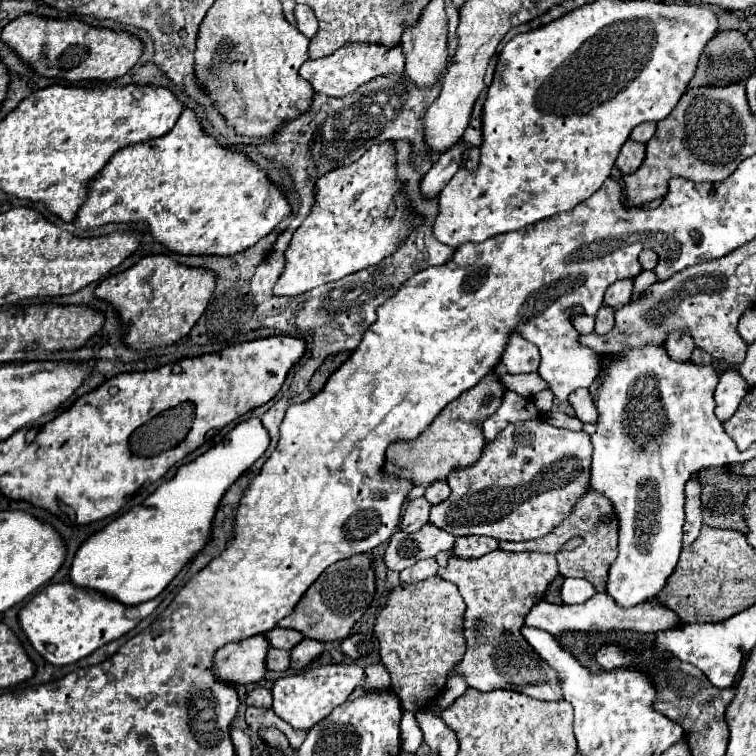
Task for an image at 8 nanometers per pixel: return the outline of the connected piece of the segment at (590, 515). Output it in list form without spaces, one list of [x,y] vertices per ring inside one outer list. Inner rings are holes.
[[[588,490],[578,504],[574,506],[572,514],[556,526],[550,534],[546,534],[540,540],[530,540],[530,542],[500,542],[500,548],[506,552],[544,552],[544,554],[554,554],[558,560],[558,570],[562,576],[576,576],[588,580],[598,592],[606,590],[606,580],[608,580],[608,568],[616,560],[618,552],[618,518],[612,502],[604,498],[604,494],[596,490]],[[572,536],[580,536],[584,542],[574,548],[574,550],[560,550]]]

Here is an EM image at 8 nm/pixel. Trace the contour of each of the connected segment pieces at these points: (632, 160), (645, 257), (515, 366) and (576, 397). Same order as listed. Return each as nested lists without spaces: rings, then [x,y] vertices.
[[[628,140],[620,154],[618,154],[618,160],[616,160],[616,168],[622,172],[622,174],[632,174],[638,170],[638,166],[642,164],[646,156],[646,146],[640,144],[640,142],[634,142],[634,140]]]
[[[644,248],[642,252],[640,252],[640,266],[644,268],[644,270],[654,270],[654,266],[656,266],[656,262],[658,262],[658,256],[656,256],[656,252],[654,250],[648,250],[648,248]]]
[[[512,332],[508,346],[502,356],[502,364],[506,372],[510,374],[526,374],[526,372],[536,372],[540,362],[540,352],[534,344],[524,340],[520,334]]]
[[[580,388],[580,390],[572,392],[568,396],[568,402],[574,408],[574,414],[576,414],[578,420],[588,422],[588,424],[596,424],[598,422],[598,410],[596,410],[594,400],[592,400],[592,396],[590,396],[588,390]]]

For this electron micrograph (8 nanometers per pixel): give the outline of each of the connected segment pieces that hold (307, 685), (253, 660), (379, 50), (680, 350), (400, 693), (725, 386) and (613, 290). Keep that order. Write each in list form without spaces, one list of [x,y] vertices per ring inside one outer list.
[[[328,664],[320,668],[310,668],[306,672],[280,676],[272,686],[272,696],[274,696],[272,710],[290,726],[298,730],[308,730],[314,724],[318,724],[322,718],[326,718],[336,706],[344,704],[352,694],[352,690],[360,686],[364,676],[366,676],[364,670],[354,664]]]
[[[266,634],[226,644],[214,656],[216,674],[234,684],[258,682],[266,674],[264,656],[268,654],[268,648],[270,644]]]
[[[350,42],[348,46],[342,46],[342,50],[336,50],[336,54],[324,56],[320,60],[306,60],[300,68],[300,74],[304,80],[312,84],[314,90],[324,92],[328,96],[346,96],[354,92],[360,84],[382,76],[390,72],[402,72],[404,70],[404,54],[400,54],[400,46],[386,48],[366,42]]]
[[[676,330],[676,332],[668,334],[668,338],[666,338],[666,350],[668,350],[668,354],[674,360],[680,360],[680,362],[690,360],[690,354],[694,350],[692,336],[688,332],[682,332],[682,330]]]
[[[438,576],[428,578],[418,584],[410,586],[398,586],[390,598],[388,604],[382,608],[374,632],[380,642],[380,658],[386,670],[392,678],[392,692],[398,696],[402,710],[408,712],[420,712],[430,708],[436,698],[446,688],[448,674],[456,668],[456,662],[464,656],[464,600],[460,598],[458,588],[452,582],[446,582]]]
[[[736,372],[724,374],[720,378],[720,384],[714,392],[714,400],[716,400],[716,410],[714,412],[716,412],[716,418],[720,422],[726,422],[736,412],[736,408],[738,408],[740,400],[744,398],[746,390],[748,390],[748,386],[746,386],[744,378]]]
[[[624,278],[620,282],[614,282],[604,296],[604,304],[612,306],[612,308],[622,308],[624,304],[628,304],[632,294],[632,278]]]

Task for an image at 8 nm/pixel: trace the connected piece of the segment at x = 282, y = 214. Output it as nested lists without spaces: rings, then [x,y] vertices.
[[[186,108],[168,134],[152,142],[130,144],[110,158],[98,178],[90,184],[88,200],[78,210],[74,224],[80,230],[90,230],[110,222],[144,220],[148,222],[152,236],[172,252],[220,256],[242,252],[268,236],[292,212],[286,190],[280,184],[274,184],[264,168],[250,162],[252,160],[242,150],[220,146],[220,142],[208,138],[208,134],[202,132],[196,112]]]

